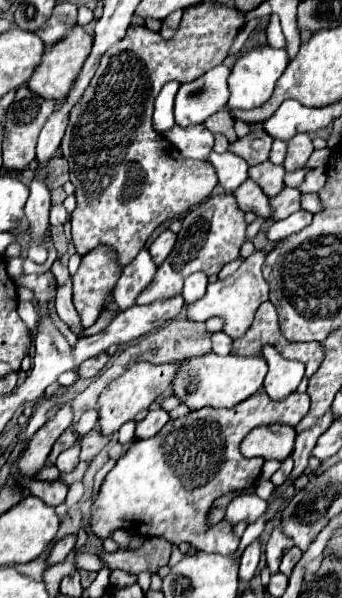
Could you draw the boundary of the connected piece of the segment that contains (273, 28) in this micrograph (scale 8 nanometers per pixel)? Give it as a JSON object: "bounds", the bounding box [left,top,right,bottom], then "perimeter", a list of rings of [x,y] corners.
{"bounds":[266,16,286,48],"perimeter":[[[270,16],[270,24],[266,28],[266,38],[268,38],[268,44],[272,48],[284,48],[286,46],[286,38],[282,34],[282,28],[280,28],[280,18],[278,16]]]}

